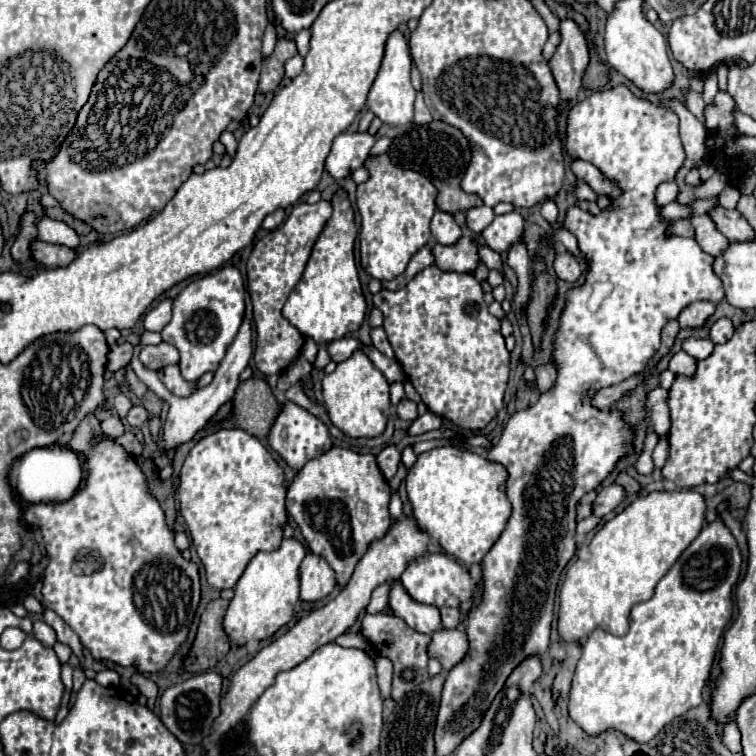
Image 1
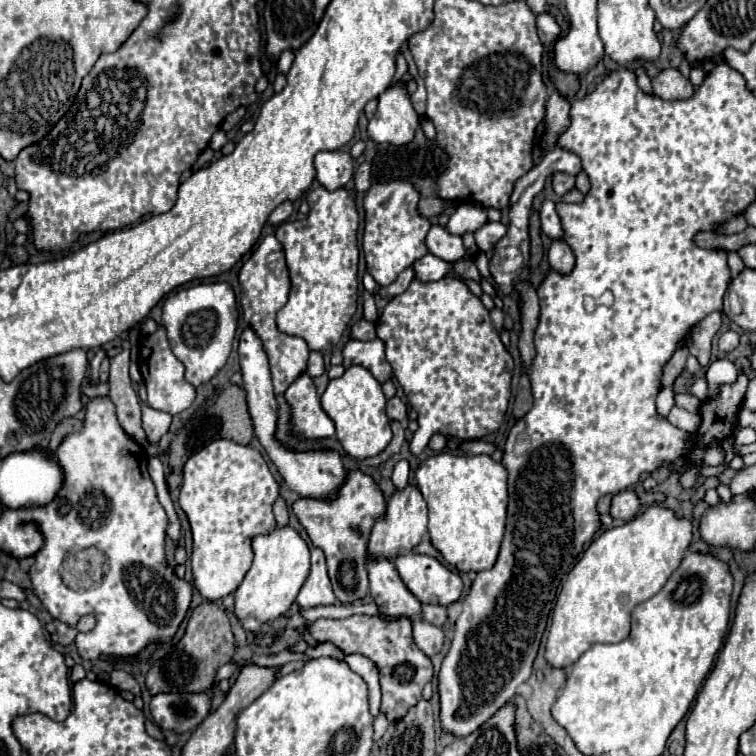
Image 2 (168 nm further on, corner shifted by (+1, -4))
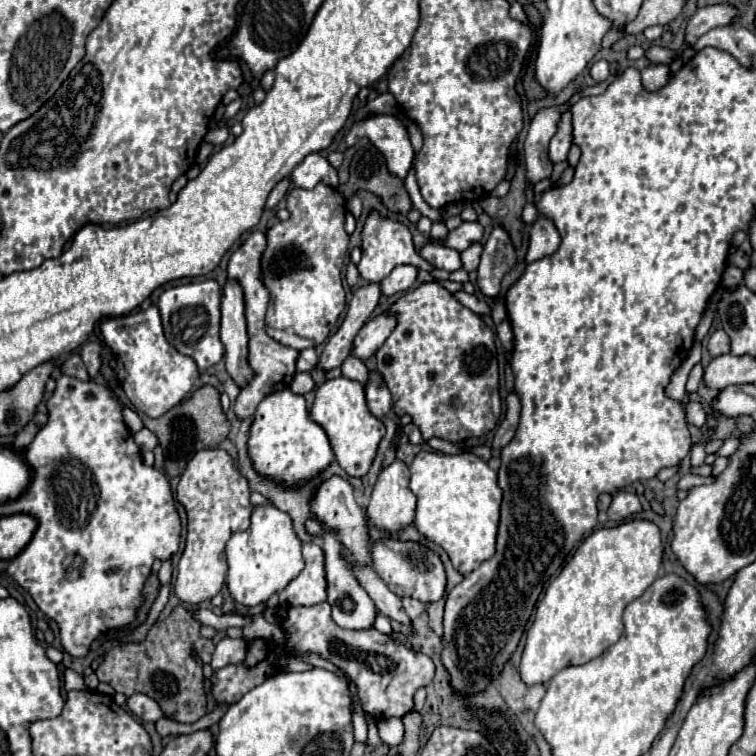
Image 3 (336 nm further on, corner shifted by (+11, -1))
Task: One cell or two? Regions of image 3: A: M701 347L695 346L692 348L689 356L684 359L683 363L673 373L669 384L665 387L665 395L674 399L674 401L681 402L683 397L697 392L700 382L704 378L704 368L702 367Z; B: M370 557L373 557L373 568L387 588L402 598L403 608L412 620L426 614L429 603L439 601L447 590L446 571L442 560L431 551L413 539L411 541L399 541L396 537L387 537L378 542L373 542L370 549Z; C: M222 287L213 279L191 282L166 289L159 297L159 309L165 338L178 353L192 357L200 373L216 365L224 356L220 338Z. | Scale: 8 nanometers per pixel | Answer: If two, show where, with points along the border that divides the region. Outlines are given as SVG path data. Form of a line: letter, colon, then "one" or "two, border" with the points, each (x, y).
A: two, border (699, 362), (690, 369), (687, 375), (685, 382), (685, 389), (687, 391)
B: two, border (402, 598), (411, 596), (427, 604)
C: one

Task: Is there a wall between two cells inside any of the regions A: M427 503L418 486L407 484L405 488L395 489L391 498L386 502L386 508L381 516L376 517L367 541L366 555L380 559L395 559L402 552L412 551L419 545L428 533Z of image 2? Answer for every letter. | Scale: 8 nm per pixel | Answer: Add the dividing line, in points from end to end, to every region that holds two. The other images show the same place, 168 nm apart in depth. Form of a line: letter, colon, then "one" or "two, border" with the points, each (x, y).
A: one

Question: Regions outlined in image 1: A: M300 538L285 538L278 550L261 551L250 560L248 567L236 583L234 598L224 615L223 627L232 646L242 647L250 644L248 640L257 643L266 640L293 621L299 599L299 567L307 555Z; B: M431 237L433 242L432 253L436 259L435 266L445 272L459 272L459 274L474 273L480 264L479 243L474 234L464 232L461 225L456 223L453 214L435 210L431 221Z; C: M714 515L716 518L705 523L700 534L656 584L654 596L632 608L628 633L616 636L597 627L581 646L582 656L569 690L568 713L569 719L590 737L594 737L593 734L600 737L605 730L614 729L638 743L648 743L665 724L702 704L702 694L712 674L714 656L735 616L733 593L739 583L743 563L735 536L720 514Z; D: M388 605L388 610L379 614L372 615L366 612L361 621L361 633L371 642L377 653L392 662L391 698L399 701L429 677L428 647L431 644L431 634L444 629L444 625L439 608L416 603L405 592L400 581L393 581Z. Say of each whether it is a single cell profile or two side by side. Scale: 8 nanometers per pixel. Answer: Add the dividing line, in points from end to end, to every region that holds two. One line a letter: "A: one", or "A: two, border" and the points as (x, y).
A: one
B: two, border (464, 232), (450, 245), (433, 242)
C: one
D: two, border (388, 610), (397, 615), (409, 627), (430, 635)

